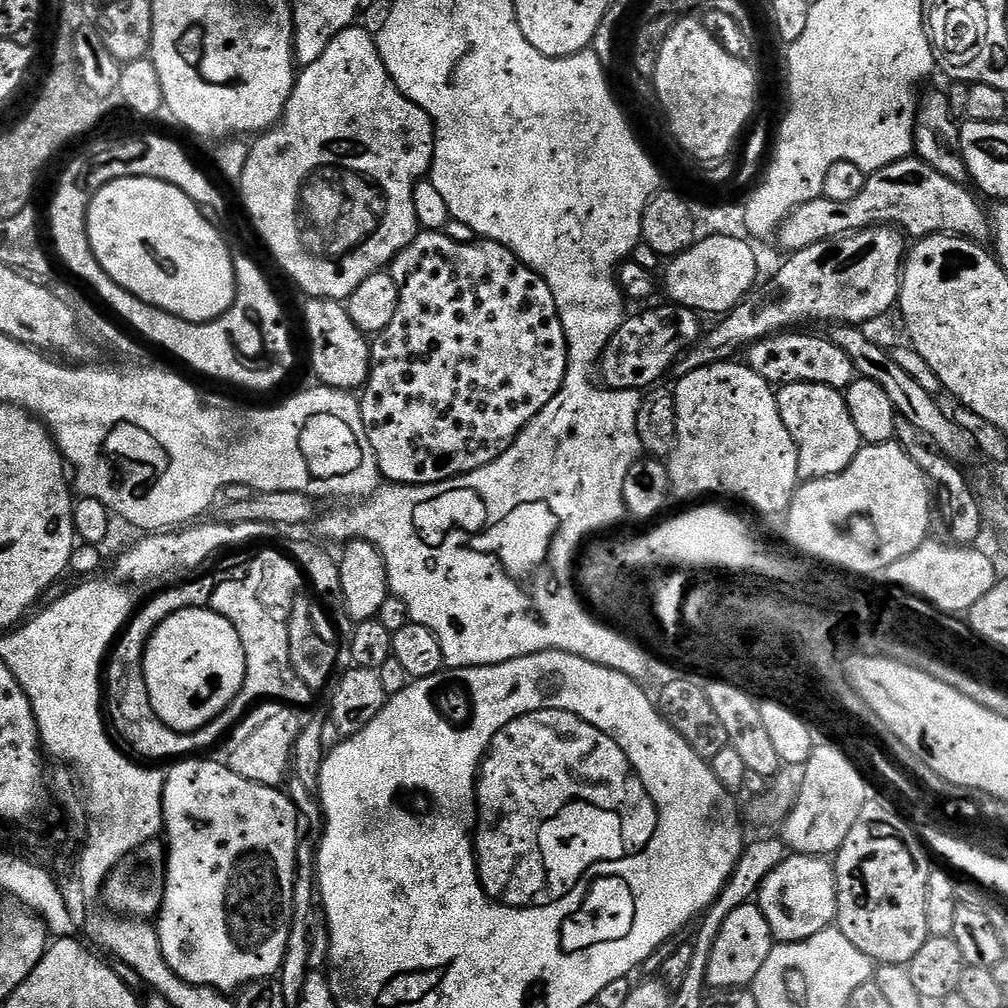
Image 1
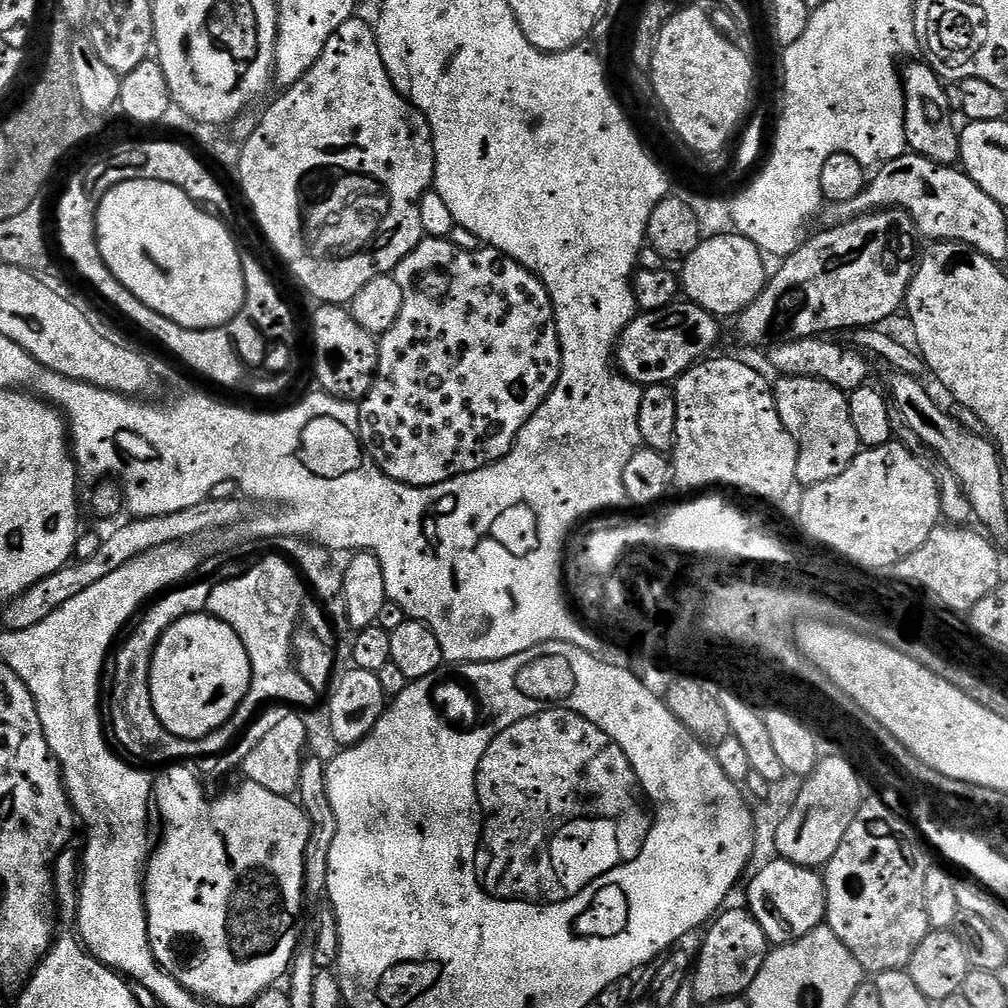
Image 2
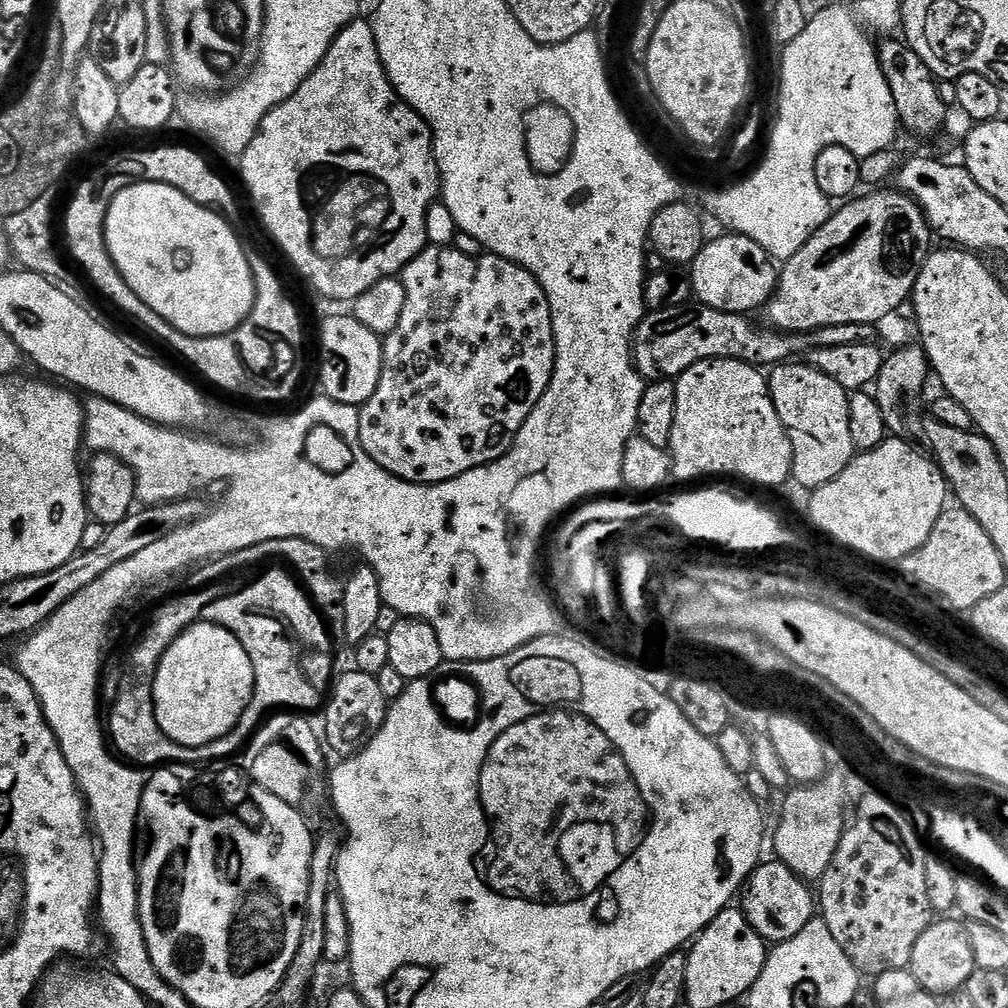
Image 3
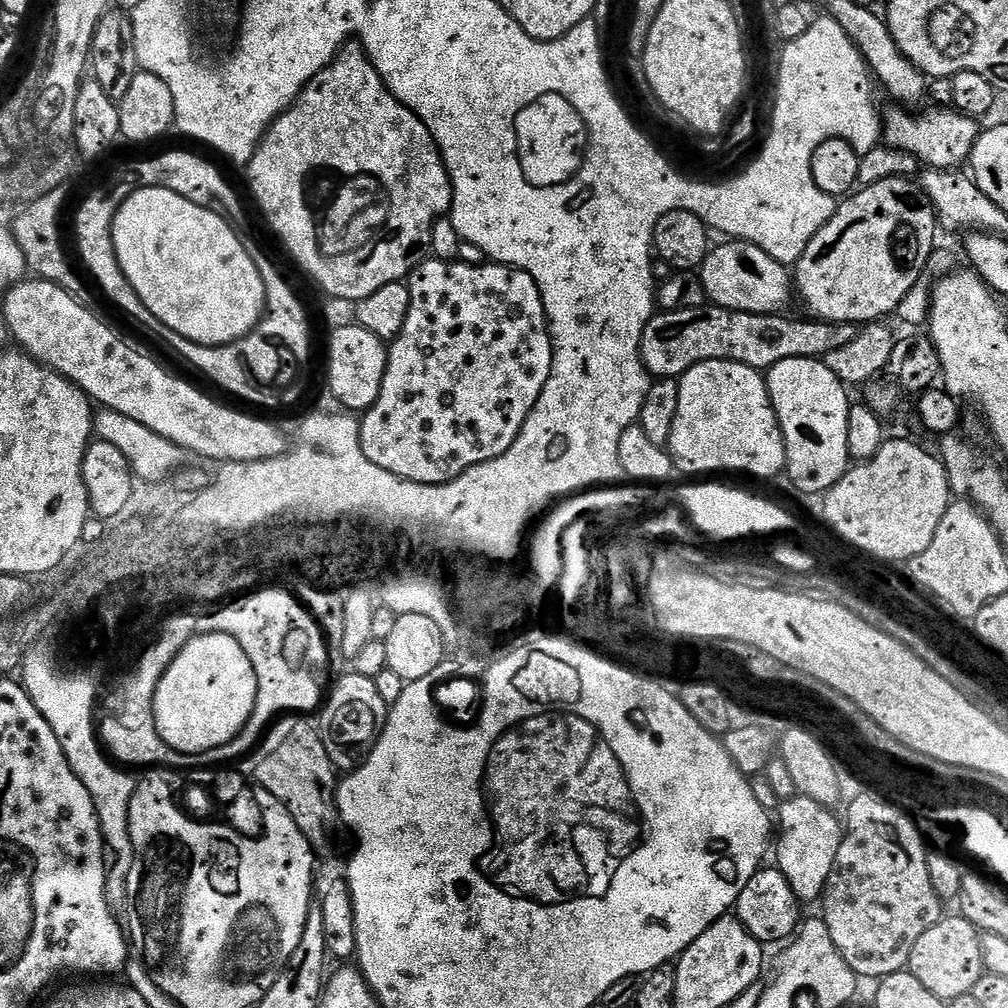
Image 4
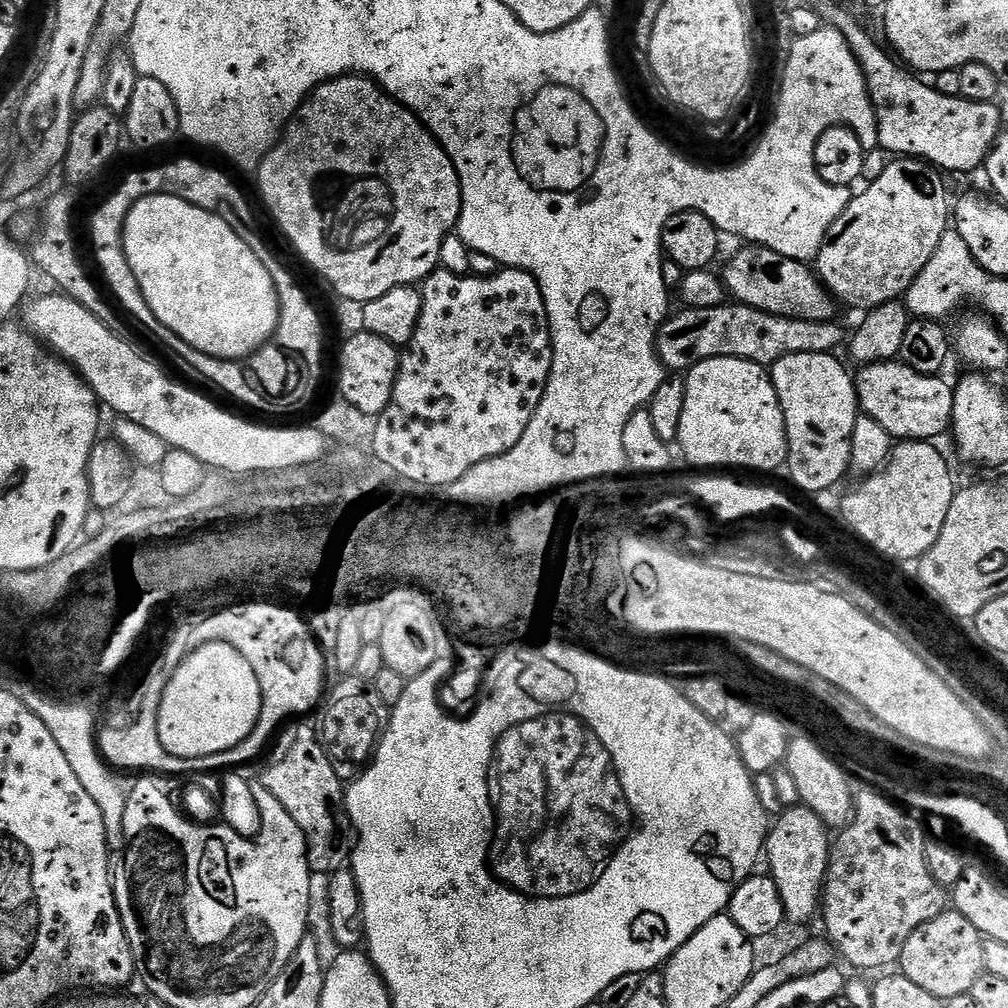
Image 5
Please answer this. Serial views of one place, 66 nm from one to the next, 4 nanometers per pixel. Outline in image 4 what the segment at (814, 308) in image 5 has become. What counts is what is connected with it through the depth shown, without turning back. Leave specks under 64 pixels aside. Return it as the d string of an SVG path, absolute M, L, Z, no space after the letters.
M729 239L709 251L698 269L704 295L717 308L729 308L754 314L780 314L785 311L788 299L794 296L794 276L781 261L770 258L766 250L745 240Z

